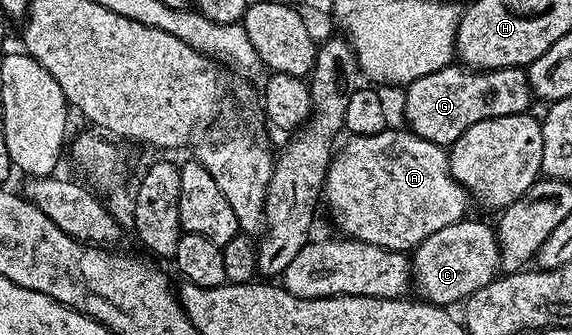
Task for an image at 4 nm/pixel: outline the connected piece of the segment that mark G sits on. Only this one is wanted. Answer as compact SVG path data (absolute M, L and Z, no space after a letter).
M456 63L449 64L443 70L435 70L435 74L423 74L423 78L415 78L404 85L405 120L408 131L415 133L427 142L435 142L442 146L451 146L461 137L463 130L471 130L475 122L483 122L487 118L503 118L504 116L520 116L528 113L535 97L529 85L529 74L525 68L496 68L479 72Z

